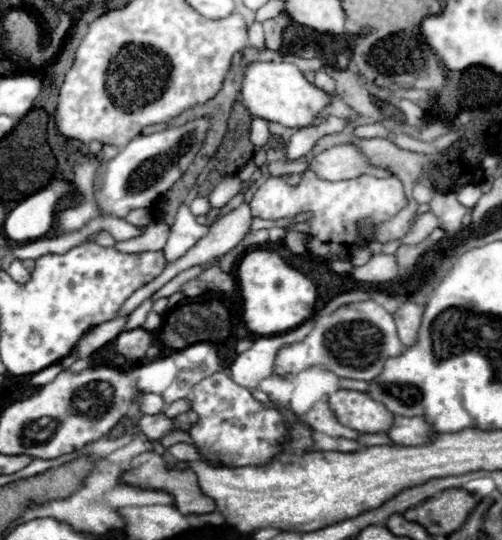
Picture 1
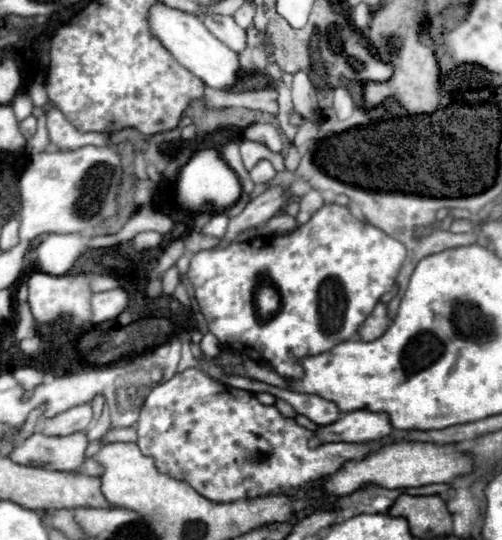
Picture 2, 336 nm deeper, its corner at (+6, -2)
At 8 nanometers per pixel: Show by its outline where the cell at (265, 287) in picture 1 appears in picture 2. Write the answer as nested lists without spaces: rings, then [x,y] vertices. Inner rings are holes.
[[[262,286],[256,292],[256,308],[258,308],[260,316],[264,316],[264,318],[272,316],[280,308],[280,296],[278,296],[278,292],[272,286]]]

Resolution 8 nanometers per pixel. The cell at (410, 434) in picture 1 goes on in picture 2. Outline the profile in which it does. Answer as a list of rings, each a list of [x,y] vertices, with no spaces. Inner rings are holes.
[[[354,410],[340,414],[340,418],[332,424],[320,426],[310,446],[320,446],[326,442],[374,442],[390,436],[394,428],[390,428],[390,420],[386,416],[366,410]]]

